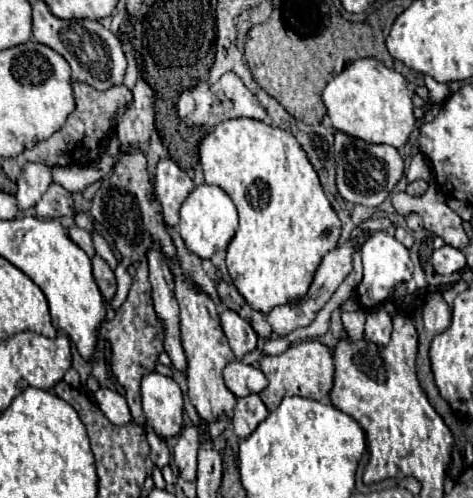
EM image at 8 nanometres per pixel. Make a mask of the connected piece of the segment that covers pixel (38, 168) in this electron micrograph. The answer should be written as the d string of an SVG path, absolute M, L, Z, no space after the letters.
M27 164L23 168L23 176L17 180L17 206L19 210L33 208L41 200L41 196L47 192L51 186L51 168L45 164Z

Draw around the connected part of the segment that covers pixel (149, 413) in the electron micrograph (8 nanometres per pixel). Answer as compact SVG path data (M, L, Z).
M149 372L141 380L143 414L159 438L177 436L183 428L183 392L171 376Z

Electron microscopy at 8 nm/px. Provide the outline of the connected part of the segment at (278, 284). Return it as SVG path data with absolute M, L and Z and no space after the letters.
M231 118L219 122L213 132L201 140L199 156L205 182L219 186L233 200L239 212L239 230L227 248L227 272L239 294L251 308L263 314L271 312L275 306L303 298L321 258L329 250L337 248L341 222L333 212L319 176L301 144L287 130L269 126L261 120Z

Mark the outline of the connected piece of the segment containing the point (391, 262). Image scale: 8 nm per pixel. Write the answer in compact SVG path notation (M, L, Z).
M373 232L371 238L361 246L361 256L363 256L363 280L357 286L357 296L359 304L365 310L371 310L377 304L385 302L387 298L391 298L397 284L409 282L413 276L413 262L409 258L409 250L387 232Z

